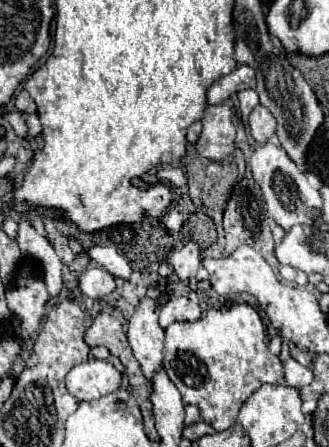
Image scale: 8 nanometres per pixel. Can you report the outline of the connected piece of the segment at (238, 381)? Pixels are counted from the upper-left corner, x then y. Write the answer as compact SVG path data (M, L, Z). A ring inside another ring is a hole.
M233 304L225 310L210 308L196 322L174 322L166 328L162 366L182 394L184 404L200 408L200 416L214 430L228 430L246 398L262 384L284 384L284 368L278 356L270 354L267 332L258 308L252 304Z

